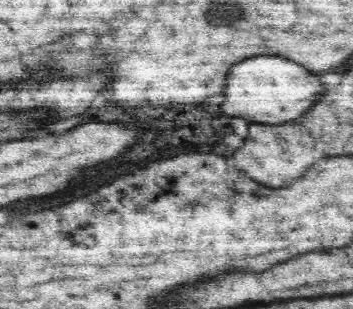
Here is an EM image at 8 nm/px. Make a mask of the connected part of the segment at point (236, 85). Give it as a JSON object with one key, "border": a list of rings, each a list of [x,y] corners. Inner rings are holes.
{"border":[[[265,55],[259,59],[247,59],[247,63],[239,63],[239,67],[231,71],[231,87],[227,87],[221,111],[229,117],[243,117],[253,123],[279,125],[301,117],[325,89],[327,87],[321,83],[321,79],[311,75],[301,65]]]}

